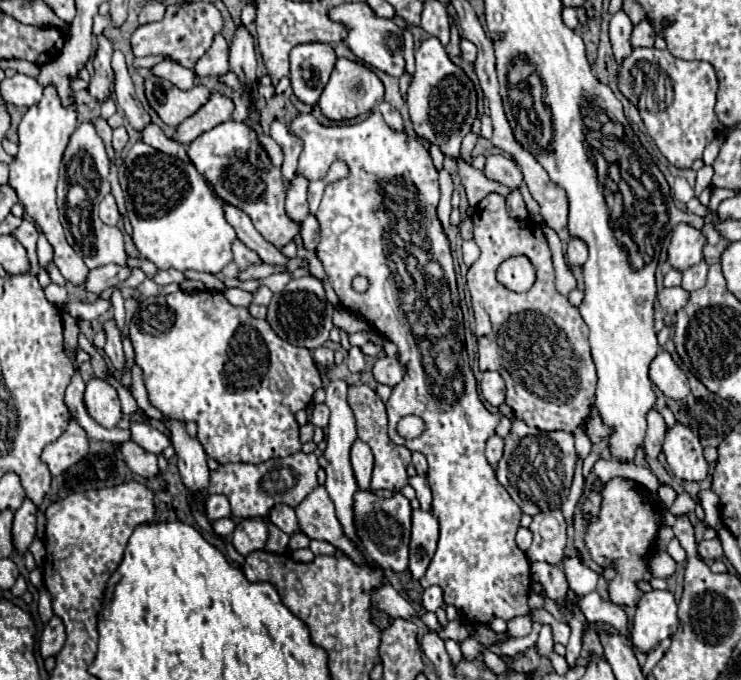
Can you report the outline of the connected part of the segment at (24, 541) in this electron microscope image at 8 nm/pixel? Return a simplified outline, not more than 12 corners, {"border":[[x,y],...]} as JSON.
{"border":[[28,497],[14,513],[12,535],[18,553],[36,537],[36,507]]}

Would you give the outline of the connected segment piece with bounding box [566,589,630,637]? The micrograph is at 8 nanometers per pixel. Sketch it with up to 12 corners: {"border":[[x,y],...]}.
{"border":[[596,591],[576,595],[568,603],[578,605],[590,623],[606,623],[630,637],[626,613],[602,601]]}

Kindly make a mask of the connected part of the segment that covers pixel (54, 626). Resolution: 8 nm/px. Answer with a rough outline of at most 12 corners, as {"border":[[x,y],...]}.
{"border":[[52,617],[44,627],[40,655],[58,655],[66,641],[64,623]]}

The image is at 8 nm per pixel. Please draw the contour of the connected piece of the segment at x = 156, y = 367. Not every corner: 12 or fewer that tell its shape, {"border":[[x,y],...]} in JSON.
{"border":[[210,291],[130,323],[150,405],[218,463],[300,451],[306,347]]}

